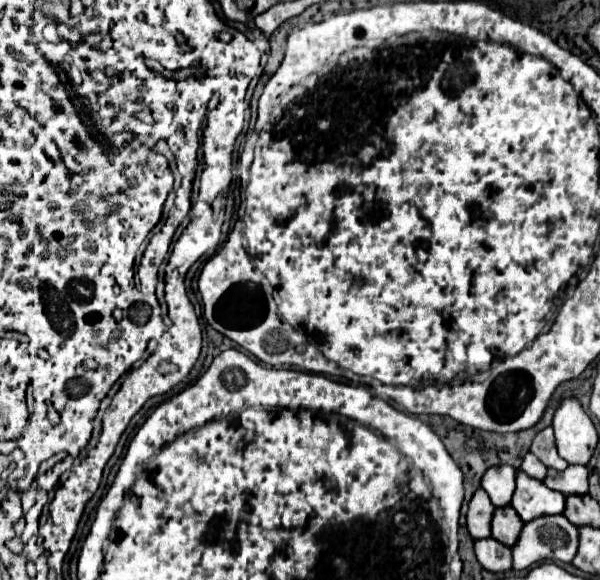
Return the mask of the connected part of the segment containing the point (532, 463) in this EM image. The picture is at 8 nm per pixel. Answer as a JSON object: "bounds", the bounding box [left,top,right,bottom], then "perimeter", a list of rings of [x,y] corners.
{"bounds":[520,452,546,480],"perimeter":[[[528,452],[528,454],[524,456],[520,468],[522,468],[528,476],[534,476],[536,480],[544,480],[544,476],[546,476],[546,466],[544,466],[532,452]]]}

